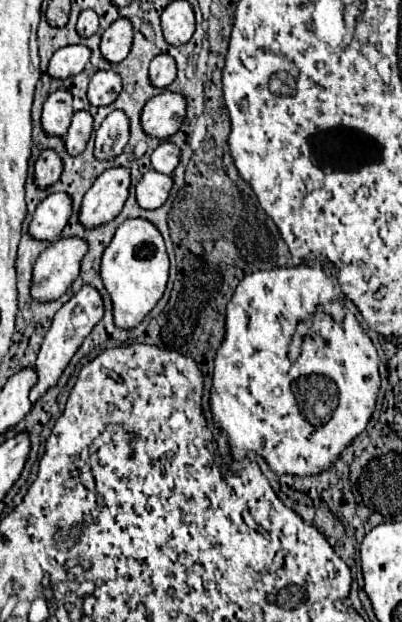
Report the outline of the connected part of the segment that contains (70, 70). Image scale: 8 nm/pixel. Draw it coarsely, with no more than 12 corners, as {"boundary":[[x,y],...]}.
{"boundary":[[85,45],[61,47],[49,63],[51,77],[71,77],[85,69]]}

